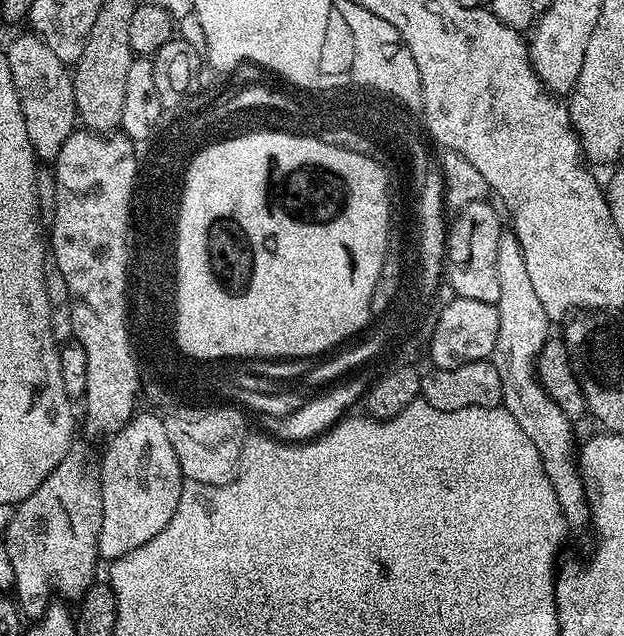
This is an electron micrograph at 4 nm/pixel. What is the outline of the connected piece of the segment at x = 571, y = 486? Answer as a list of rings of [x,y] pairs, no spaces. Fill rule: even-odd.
[[[510,230],[500,233],[498,242],[498,302],[495,304],[498,310],[498,342],[494,342],[494,350],[491,354],[492,365],[498,370],[498,378],[502,378],[502,407],[512,415],[514,422],[522,426],[526,438],[534,442],[534,450],[538,450],[538,458],[542,458],[542,466],[546,470],[548,486],[554,490],[556,504],[560,513],[564,515],[564,523],[569,529],[587,529],[590,524],[590,509],[588,499],[584,493],[584,483],[580,477],[580,465],[578,463],[578,439],[572,433],[573,421],[569,420],[562,410],[558,410],[558,404],[546,394],[546,390],[536,378],[536,358],[540,355],[542,346],[550,339],[550,321],[546,310],[542,310],[542,302],[534,295],[534,285],[530,282],[526,271],[526,260],[522,258],[522,246],[518,246],[518,238]]]

